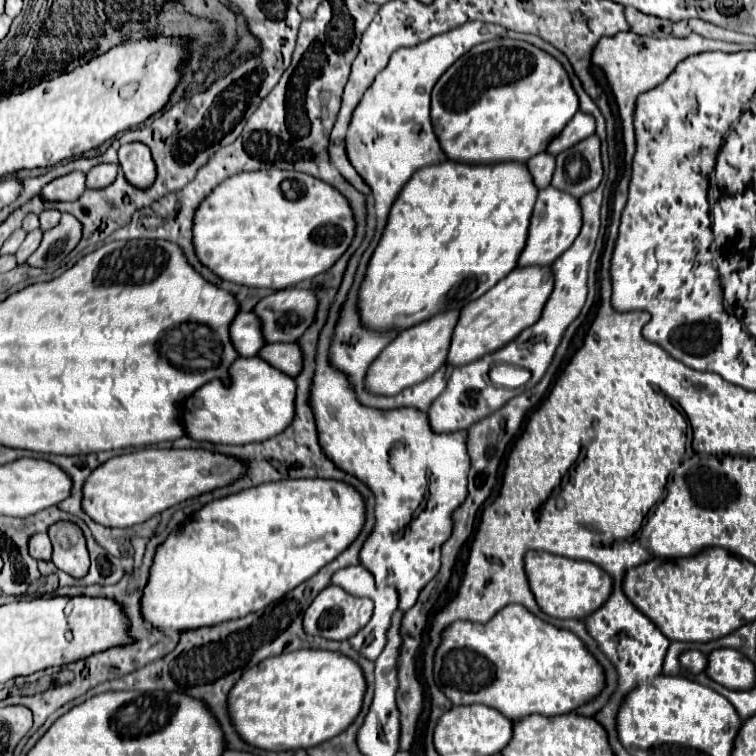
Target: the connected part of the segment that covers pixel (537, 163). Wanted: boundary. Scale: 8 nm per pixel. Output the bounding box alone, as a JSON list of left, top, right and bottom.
[526,152,556,188]

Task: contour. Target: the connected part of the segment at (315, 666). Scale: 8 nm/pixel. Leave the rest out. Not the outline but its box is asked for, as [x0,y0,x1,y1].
[228,650,366,750]

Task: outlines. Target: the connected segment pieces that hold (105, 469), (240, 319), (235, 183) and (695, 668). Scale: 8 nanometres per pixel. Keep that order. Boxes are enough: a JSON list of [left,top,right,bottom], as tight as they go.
[[82,448,242,528],[230,312,266,356],[194,170,356,290],[680,650,706,674]]

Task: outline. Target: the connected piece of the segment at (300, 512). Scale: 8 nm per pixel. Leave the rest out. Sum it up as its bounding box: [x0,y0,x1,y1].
[142,478,366,632]

